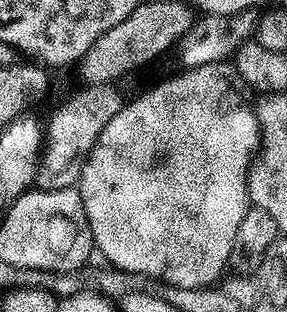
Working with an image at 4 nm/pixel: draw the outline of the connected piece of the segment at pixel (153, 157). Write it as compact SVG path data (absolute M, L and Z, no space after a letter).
M231 61L202 64L201 67L185 69L180 73L182 74L177 78L168 78L165 82L150 87L146 94L138 95L130 106L121 105L114 120L110 120L110 124L102 128L95 149L88 154L80 173L78 189L84 201L90 226L104 226L104 230L120 230L120 263L116 268L126 272L144 273L168 285L177 285L178 288L198 289L219 283L224 269L226 271L229 269L234 236L238 236L238 224L242 224L242 216L246 216L250 208L248 171L254 161L254 151L260 144L260 125L256 119L253 103L251 101L248 103L250 91Z

